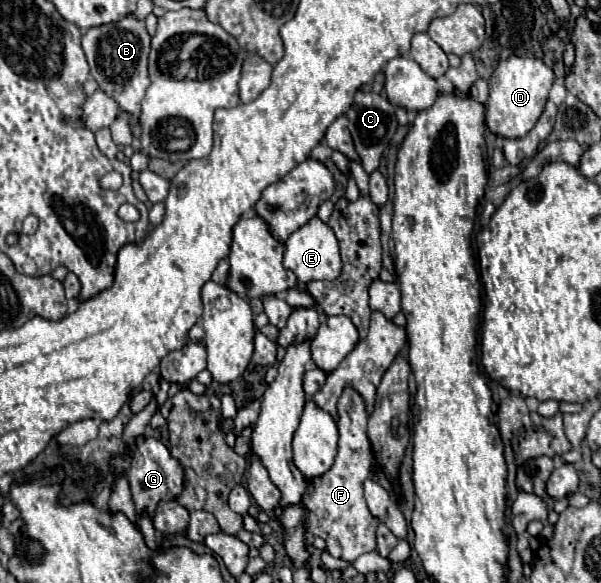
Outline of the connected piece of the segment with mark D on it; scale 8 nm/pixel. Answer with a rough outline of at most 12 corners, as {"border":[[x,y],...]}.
{"border":[[509,57],[489,77],[487,129],[525,137],[537,123],[553,71]]}

